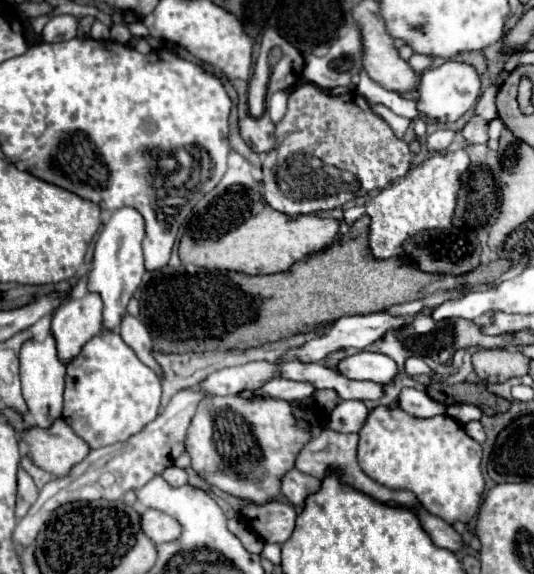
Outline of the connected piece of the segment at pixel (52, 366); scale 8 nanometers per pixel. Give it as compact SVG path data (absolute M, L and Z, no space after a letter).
M52 332L46 340L26 340L20 348L20 378L22 394L36 426L48 428L52 420L62 416L62 392L64 392L64 362L56 354L56 340Z

